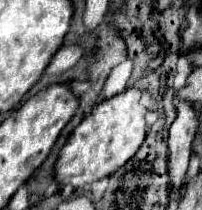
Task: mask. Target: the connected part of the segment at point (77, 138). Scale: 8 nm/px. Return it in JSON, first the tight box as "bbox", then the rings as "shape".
{"bbox":[55,87,145,189],"shape":[[[135,87],[125,89],[123,93],[101,101],[89,117],[85,117],[75,131],[69,135],[67,143],[59,151],[55,163],[55,179],[61,187],[71,185],[73,189],[83,189],[107,175],[113,175],[123,167],[141,147],[145,139],[145,107],[139,103],[141,91]]]}

